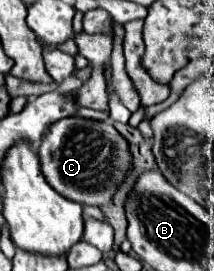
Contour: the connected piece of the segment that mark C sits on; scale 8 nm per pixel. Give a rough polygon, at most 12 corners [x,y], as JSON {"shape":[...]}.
{"shape":[[54,122],[38,148],[48,184],[108,206],[134,168],[112,122]]}

